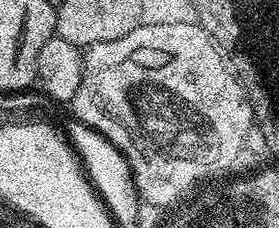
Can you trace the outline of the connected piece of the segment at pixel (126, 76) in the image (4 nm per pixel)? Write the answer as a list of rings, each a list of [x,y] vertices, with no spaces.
[[[189,23],[181,24],[147,24],[146,26],[135,27],[127,36],[119,36],[119,40],[103,40],[99,44],[91,44],[84,47],[83,57],[83,80],[79,80],[79,88],[75,92],[71,103],[73,109],[72,117],[76,121],[89,126],[95,132],[99,132],[127,160],[127,164],[133,173],[133,183],[141,187],[141,193],[150,202],[165,203],[177,202],[182,196],[186,187],[191,184],[202,185],[207,183],[208,178],[221,176],[223,168],[229,168],[229,161],[237,153],[240,147],[241,138],[244,138],[245,128],[250,120],[254,119],[252,109],[246,106],[245,100],[236,83],[227,69],[221,65],[221,60],[217,54],[213,53],[213,48],[209,45],[208,39],[201,34],[200,30],[192,28]]]

